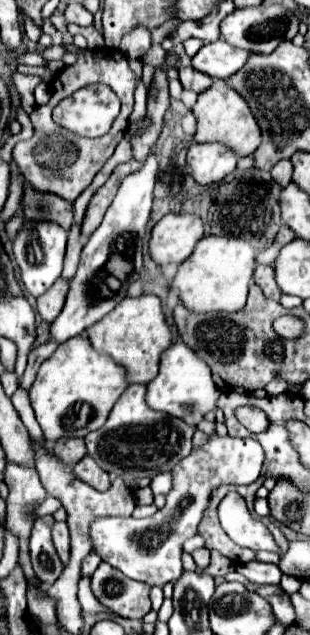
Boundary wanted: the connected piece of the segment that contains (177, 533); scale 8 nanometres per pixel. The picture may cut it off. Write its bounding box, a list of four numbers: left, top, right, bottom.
[89,434,263,586]

